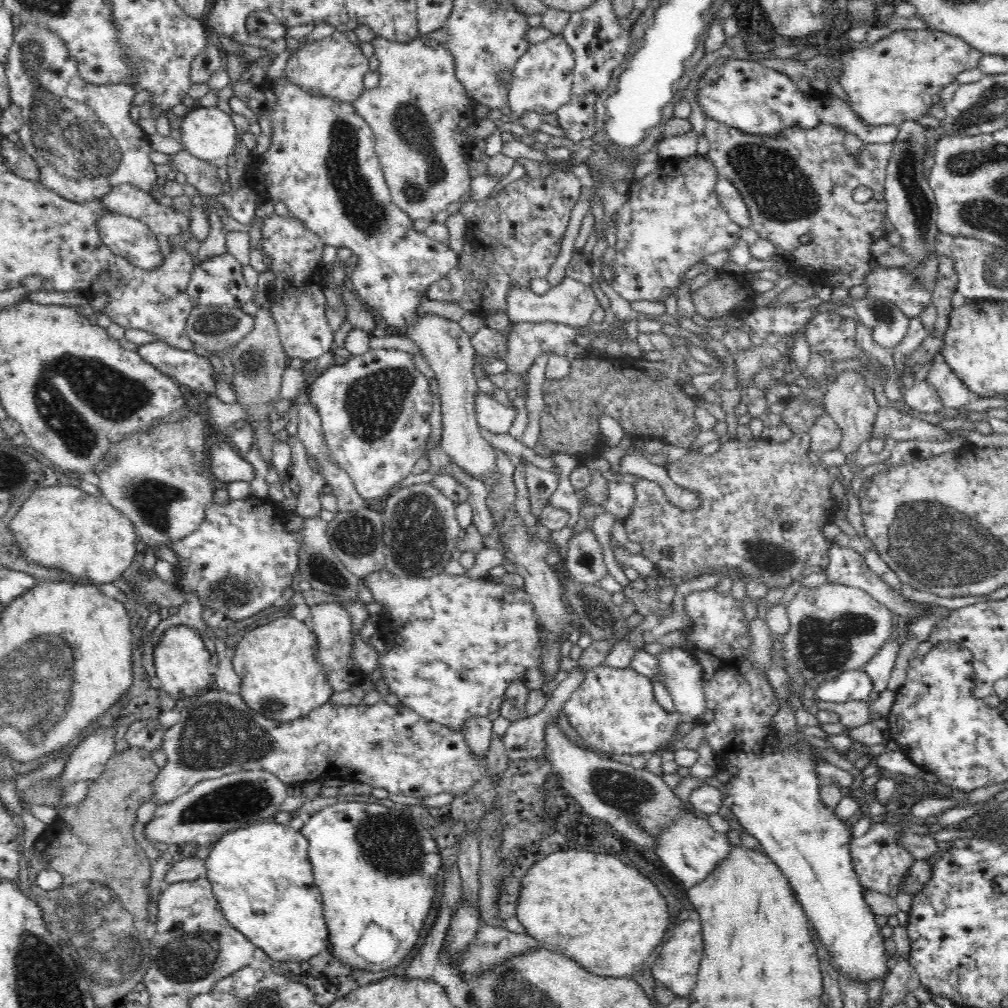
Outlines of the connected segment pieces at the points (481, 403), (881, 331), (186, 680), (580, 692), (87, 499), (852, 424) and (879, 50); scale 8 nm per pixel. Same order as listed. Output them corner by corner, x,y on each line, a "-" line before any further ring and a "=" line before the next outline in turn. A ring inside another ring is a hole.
481,391
475,404
477,423
480,428
489,430
492,434
508,433
512,421
517,416
514,409
503,406
500,402
496,402
493,396
488,396
=
858,299
853,307
859,320
872,330
876,345
894,349
906,337
909,318
896,303
886,299
=
184,624
173,625
162,634
159,643
154,647
153,662
156,676
161,682
160,688
176,701
206,691
208,682
213,677
211,655
200,634
197,629
=
605,664
589,668
586,671
584,680
580,682
580,686
572,692
570,700
564,704
562,711
568,717
570,725
580,735
582,740
588,744
592,744
603,752
609,754
648,754
652,756
655,752
669,755
670,748
667,744
672,740
672,735
676,727
686,720
679,712
668,713
654,699
654,691
651,680
638,673
632,667
628,668
610,668
=
52,486
32,492
32,496
21,504
20,512
12,517
9,528
16,537
16,544
20,547
22,555
26,556
28,561
44,567
58,568
74,577
87,578
93,584
118,580
124,574
124,570
132,564
138,552
136,541
139,536
132,521
102,498
84,494
79,486
=
851,370
843,371
836,376
836,381
828,387
828,391
824,394
823,408
842,429
842,440
840,440
838,449
846,457
869,438
880,410
873,386
865,380
865,376
=
934,29
906,30
891,32
874,44
864,48
851,49
841,57
839,83
846,92
849,107
868,126
899,126
901,122
928,116
928,110
935,103
933,96
941,93
948,84
957,80
958,74
978,66
983,53
972,45
947,32

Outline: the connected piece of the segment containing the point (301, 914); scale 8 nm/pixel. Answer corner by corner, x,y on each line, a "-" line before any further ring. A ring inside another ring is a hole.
260,822
235,832
223,833
206,861
207,878
226,920
250,943
266,953
268,962
300,962
320,954
328,940
328,926
322,916
322,894
314,884
308,841
302,832
276,822

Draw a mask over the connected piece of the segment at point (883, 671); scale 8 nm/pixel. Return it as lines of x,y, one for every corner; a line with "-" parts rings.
890,639
882,645
876,656
873,656
861,668
872,679
873,688
870,702
874,702
878,698
878,693
888,689
888,679
890,674
892,674
892,670
894,670
894,664
896,664
896,658
898,658
898,650
900,650
900,644
894,639

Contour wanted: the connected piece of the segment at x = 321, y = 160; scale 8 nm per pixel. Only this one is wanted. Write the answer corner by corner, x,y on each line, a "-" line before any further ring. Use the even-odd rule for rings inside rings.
285,71
270,88
276,95
276,102
267,105
264,114
274,130
271,146
261,155
261,164
245,168
244,181
258,192
259,198
286,205
288,212
312,229
325,245
350,248
357,256
357,263
352,275
347,278
349,285
385,329
392,333
405,333
418,322
418,306
426,299
425,293
430,284
447,277
457,267
459,256
447,243
416,231
412,219
392,202
375,152
374,132
352,104
330,100
321,94
310,94
292,84
285,77

